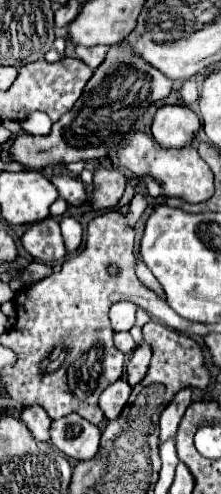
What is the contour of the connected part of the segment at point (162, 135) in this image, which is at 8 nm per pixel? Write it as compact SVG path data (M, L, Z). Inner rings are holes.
M186 105L160 107L152 123L152 135L160 147L186 147L192 143L198 129L200 121Z

